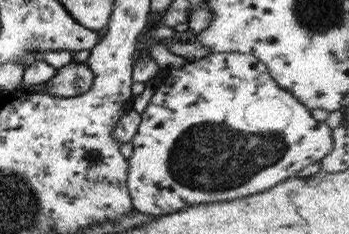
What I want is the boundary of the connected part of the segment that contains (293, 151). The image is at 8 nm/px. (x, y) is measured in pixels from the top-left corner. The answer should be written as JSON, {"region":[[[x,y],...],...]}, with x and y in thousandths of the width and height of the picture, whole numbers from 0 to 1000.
{"region":[[[668,218],[590,231],[573,252],[533,265],[533,278],[510,295],[458,299],[436,342],[438,397],[418,466],[398,491],[395,543],[372,598],[378,658],[364,679],[361,761],[361,799],[381,893],[424,927],[481,919],[542,876],[659,859],[676,842],[705,842],[705,833],[774,808],[794,782],[842,756],[842,744],[871,722],[877,705],[914,692],[951,637],[948,551],[928,521],[900,513],[885,470],[871,462],[831,393],[797,372],[797,359],[774,329],[762,282],[722,231]]]}

